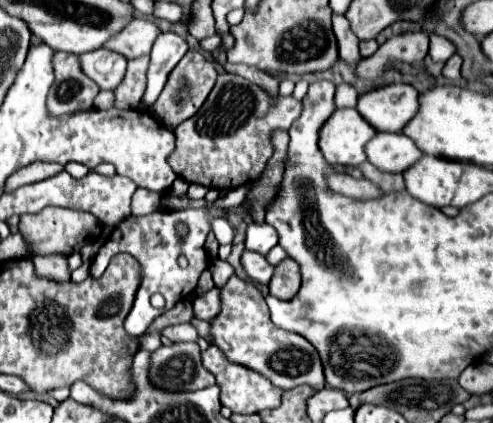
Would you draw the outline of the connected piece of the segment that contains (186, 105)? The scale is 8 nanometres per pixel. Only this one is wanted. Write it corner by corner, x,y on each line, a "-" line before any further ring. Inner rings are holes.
188,51
184,55
184,59
170,73
170,77
164,85
164,91
160,93
158,101
150,107
150,113
156,115
158,121
164,125
180,125
182,121
190,119
202,107
202,103
206,101
208,93
212,91
212,87
216,83
216,77
218,77
218,71
212,61
208,61
198,51

